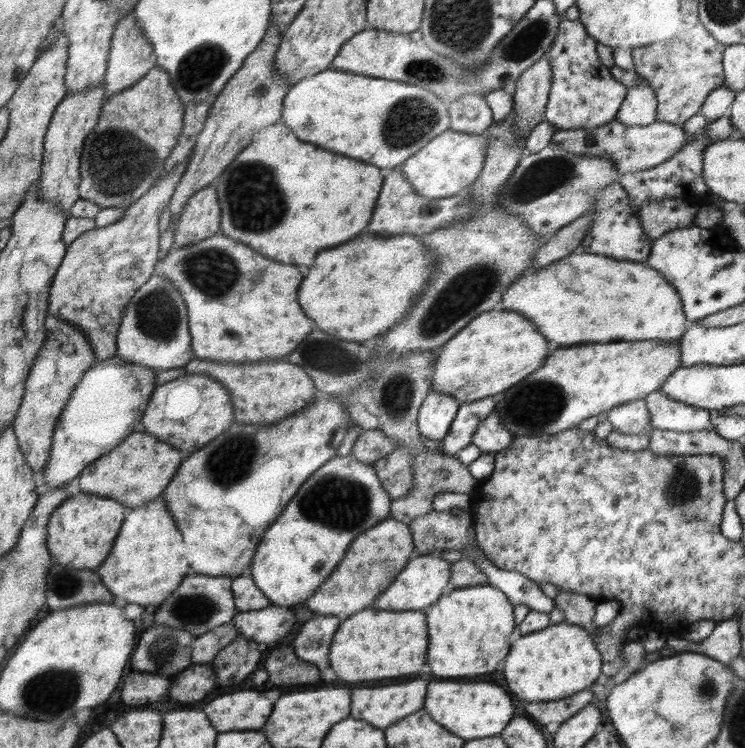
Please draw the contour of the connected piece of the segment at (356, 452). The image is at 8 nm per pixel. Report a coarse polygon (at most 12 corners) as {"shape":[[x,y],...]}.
{"shape":[[362,430],[352,456],[374,465],[397,449],[379,430]]}

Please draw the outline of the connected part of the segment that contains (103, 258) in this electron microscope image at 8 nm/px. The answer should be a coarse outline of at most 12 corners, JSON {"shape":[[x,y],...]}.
{"shape":[[190,157],[123,219],[69,245],[48,314],[99,361],[128,304],[154,275],[159,220]]}

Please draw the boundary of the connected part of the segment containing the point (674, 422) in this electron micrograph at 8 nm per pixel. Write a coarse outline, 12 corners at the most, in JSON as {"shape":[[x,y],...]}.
{"shape":[[644,396],[649,423],[674,432],[714,431],[710,411]]}

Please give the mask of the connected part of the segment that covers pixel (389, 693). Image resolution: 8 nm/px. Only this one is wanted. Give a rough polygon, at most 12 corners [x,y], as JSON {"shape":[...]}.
{"shape":[[427,680],[353,690],[353,714],[377,728],[417,712]]}

